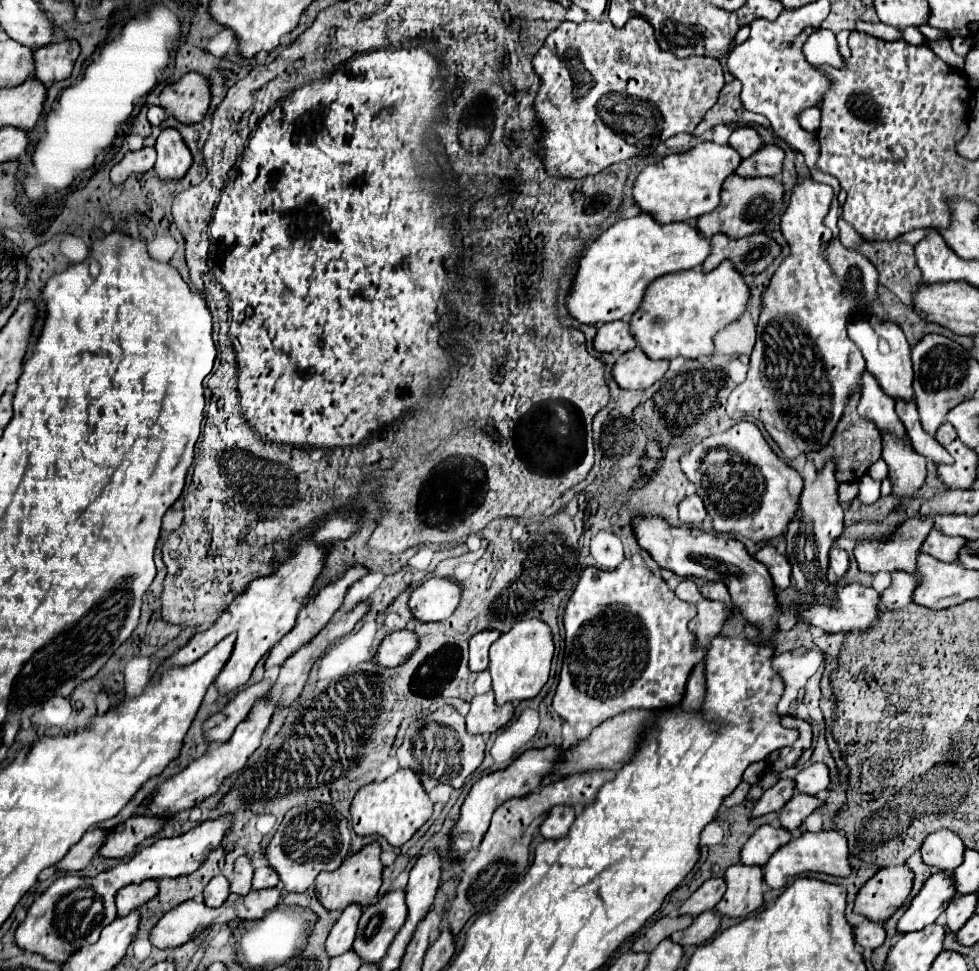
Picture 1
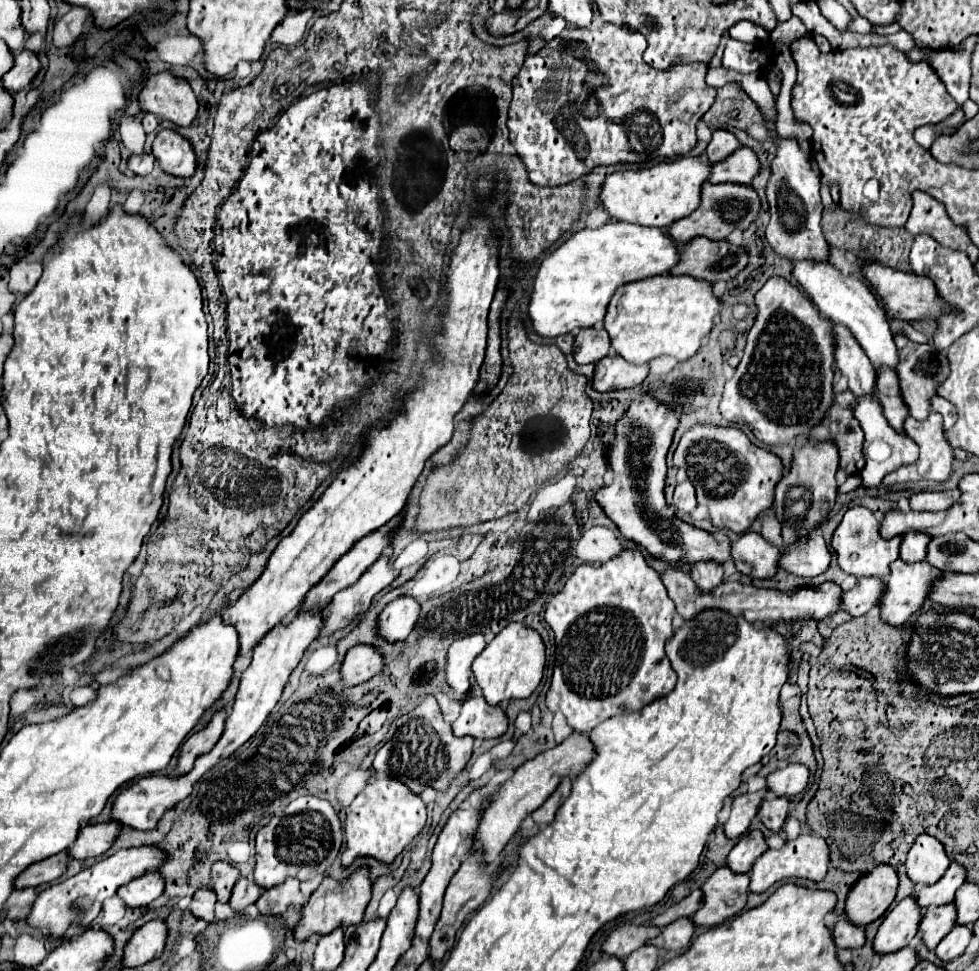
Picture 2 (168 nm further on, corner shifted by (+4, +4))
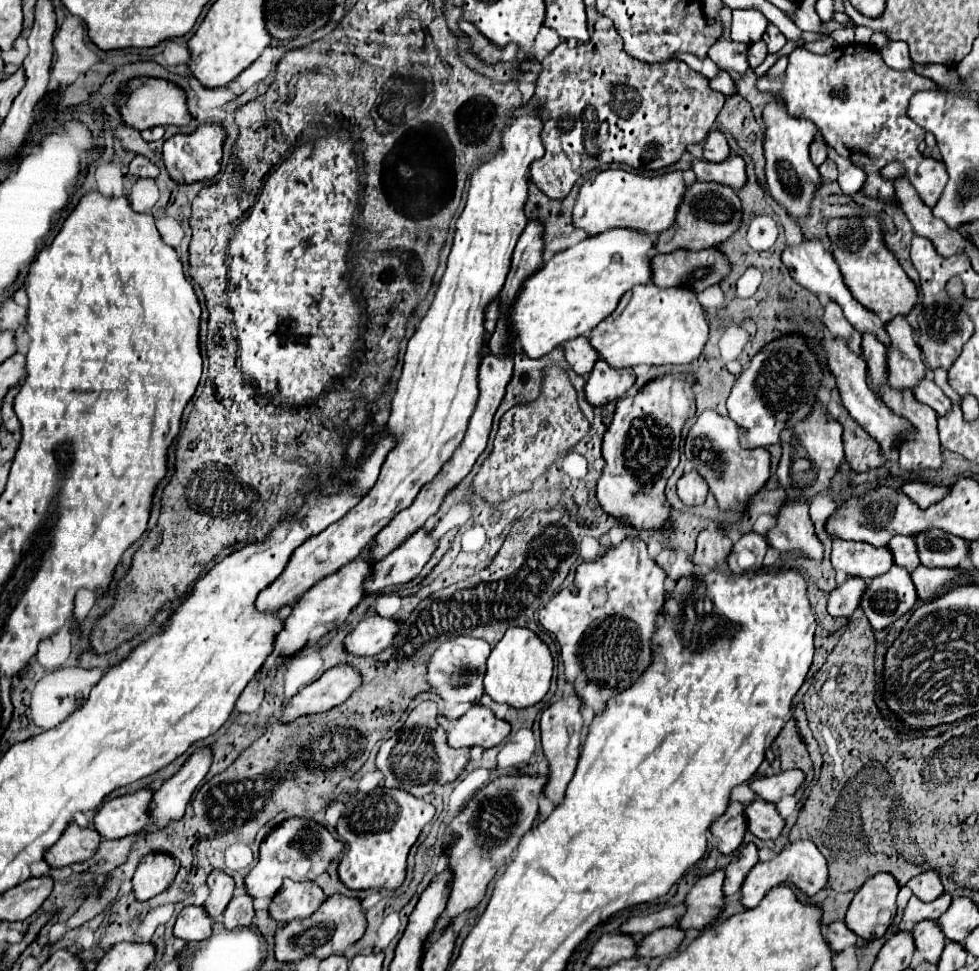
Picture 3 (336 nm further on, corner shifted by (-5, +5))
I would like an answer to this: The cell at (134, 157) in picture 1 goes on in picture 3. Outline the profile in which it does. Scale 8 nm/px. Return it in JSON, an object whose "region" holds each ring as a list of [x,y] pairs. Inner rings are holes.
{"region":[[[137,155],[137,157],[129,163],[129,173],[135,175],[135,177],[151,177],[151,179],[155,179],[155,177],[159,175],[159,167],[153,165],[147,157]]]}

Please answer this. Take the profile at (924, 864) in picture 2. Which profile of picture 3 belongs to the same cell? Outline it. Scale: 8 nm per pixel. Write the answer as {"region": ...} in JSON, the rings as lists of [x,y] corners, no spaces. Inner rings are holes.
{"region":[[[927,869],[919,875],[915,875],[913,879],[909,879],[907,885],[913,891],[913,895],[917,895],[923,901],[933,901],[943,893],[941,875],[937,869]]]}

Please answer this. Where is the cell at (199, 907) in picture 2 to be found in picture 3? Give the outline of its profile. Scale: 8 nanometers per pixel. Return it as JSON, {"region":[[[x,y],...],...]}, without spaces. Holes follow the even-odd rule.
{"region":[[[187,905],[175,923],[175,937],[187,939],[187,941],[201,941],[211,937],[213,931],[213,919],[203,911],[203,905]]]}

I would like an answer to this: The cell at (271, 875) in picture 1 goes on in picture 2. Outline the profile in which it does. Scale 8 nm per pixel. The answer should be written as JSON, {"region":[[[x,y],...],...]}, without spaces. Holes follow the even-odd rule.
{"region":[[[240,878],[236,884],[234,884],[234,890],[232,890],[232,896],[228,900],[230,908],[238,914],[244,914],[244,910],[254,904],[258,898],[260,898],[260,888],[254,888],[254,884],[250,884],[248,878]]]}

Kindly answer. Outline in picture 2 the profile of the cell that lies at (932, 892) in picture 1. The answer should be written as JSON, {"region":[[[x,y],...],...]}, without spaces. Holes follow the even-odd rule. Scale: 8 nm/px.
{"region":[[[914,898],[902,900],[882,922],[874,936],[874,954],[892,954],[910,944],[918,932],[918,916],[922,910],[914,908]]]}

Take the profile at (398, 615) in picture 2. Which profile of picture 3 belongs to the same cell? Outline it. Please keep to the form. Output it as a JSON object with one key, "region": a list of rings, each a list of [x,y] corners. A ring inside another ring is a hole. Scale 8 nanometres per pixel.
{"region":[[[371,615],[363,619],[347,637],[345,647],[357,655],[375,655],[391,647],[391,639],[395,639],[395,631],[399,631],[399,623],[395,617]]]}

